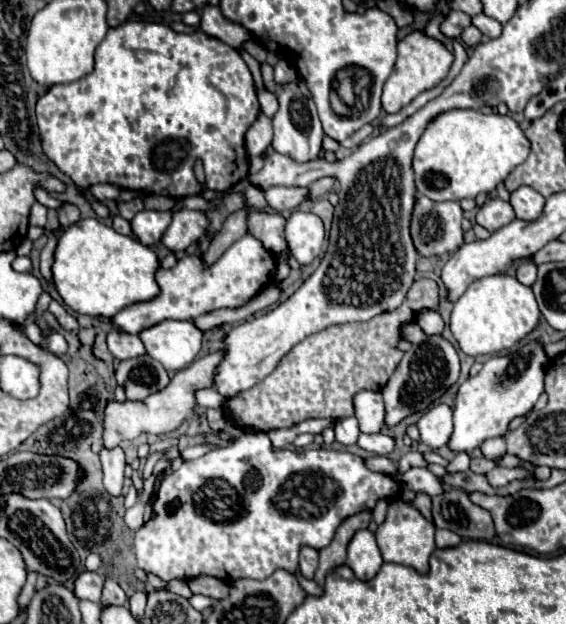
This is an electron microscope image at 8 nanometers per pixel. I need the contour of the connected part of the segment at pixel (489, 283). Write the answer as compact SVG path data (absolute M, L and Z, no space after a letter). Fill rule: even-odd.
M496 273L474 281L464 295L454 303L450 329L466 355L490 355L502 349L510 349L526 333L538 325L540 309L536 305L530 287L522 285L516 277L506 273Z

